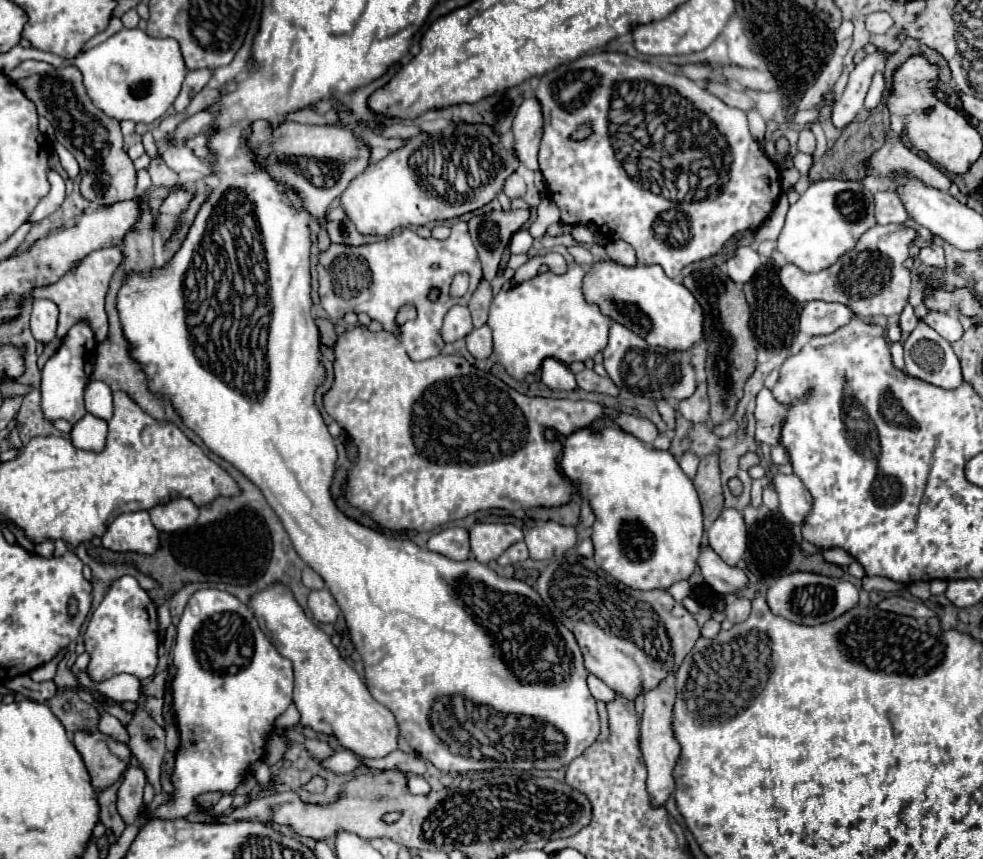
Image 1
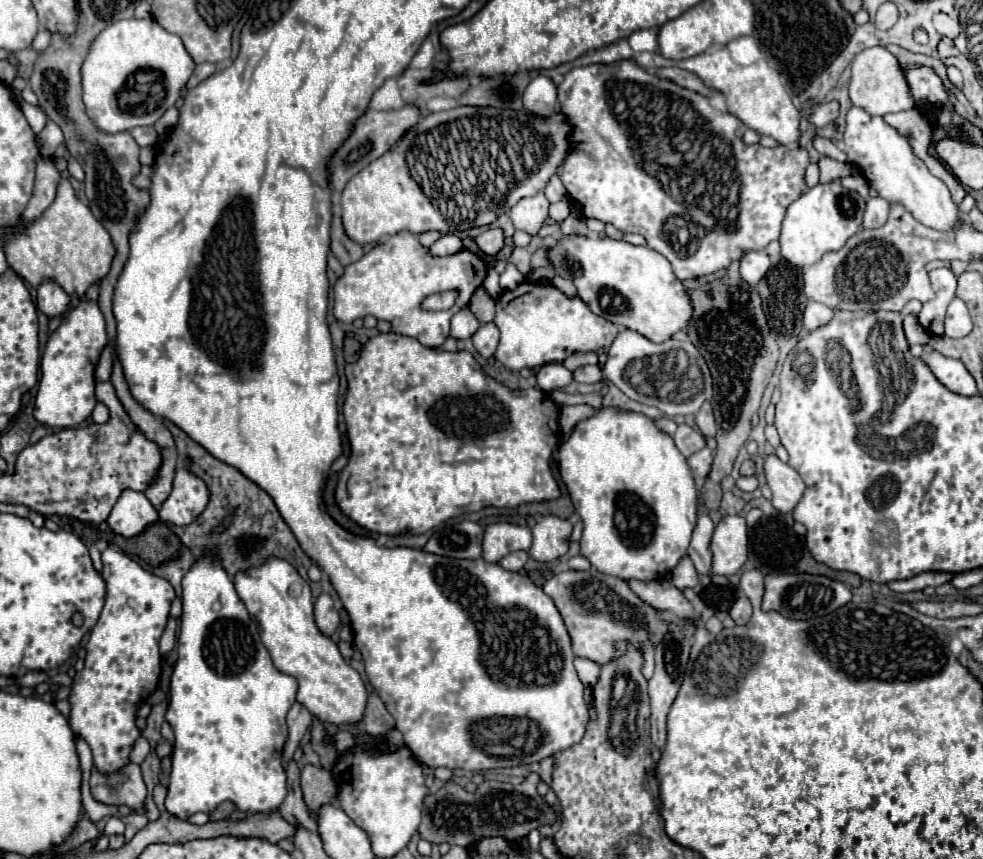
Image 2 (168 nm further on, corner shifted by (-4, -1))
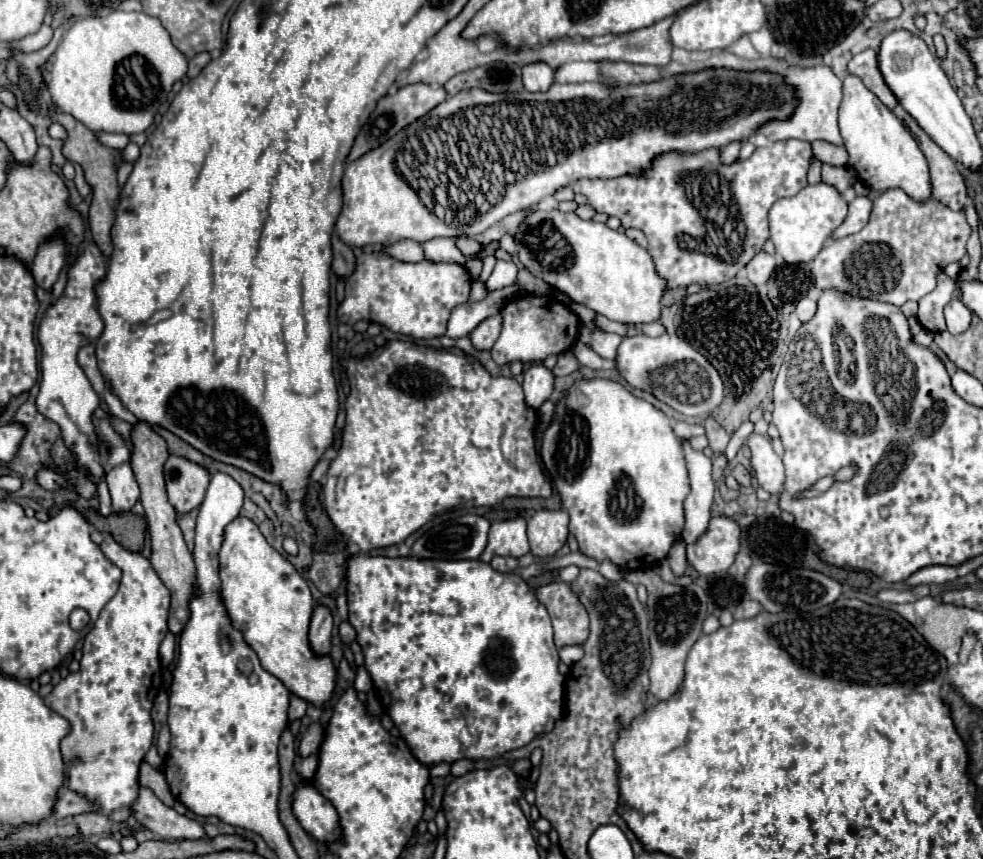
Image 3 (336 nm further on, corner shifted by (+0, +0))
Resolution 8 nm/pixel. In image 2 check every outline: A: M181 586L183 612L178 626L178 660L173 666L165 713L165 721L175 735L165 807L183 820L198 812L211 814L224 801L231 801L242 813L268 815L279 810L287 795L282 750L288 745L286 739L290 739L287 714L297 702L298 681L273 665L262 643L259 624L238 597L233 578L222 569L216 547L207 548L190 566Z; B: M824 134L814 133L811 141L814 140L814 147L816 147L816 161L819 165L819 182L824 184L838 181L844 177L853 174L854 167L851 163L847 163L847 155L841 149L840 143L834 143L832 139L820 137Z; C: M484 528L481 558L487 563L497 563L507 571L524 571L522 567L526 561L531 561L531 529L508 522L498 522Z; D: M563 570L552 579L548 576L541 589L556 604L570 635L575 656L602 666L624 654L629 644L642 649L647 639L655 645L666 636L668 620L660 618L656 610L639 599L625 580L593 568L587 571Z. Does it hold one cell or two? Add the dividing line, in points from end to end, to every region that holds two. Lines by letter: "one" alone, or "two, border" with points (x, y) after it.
A: one
B: two, border (818, 156), (829, 156), (835, 160), (846, 162)
C: two, border (528, 552), (522, 549), (514, 550), (506, 554), (499, 563)
D: one

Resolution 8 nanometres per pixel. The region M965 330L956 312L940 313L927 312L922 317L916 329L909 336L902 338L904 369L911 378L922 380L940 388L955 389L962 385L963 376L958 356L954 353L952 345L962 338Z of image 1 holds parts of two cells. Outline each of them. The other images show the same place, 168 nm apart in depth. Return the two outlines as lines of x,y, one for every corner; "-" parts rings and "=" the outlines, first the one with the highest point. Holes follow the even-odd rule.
929,311
926,316
922,317
922,321
930,328
933,328
935,332
938,332
950,344
960,340
965,332
959,320
959,314
956,312
940,313
=
921,320
909,336
902,338
904,369
911,378
922,380
940,388
955,389
962,385
963,376
958,356
950,342

